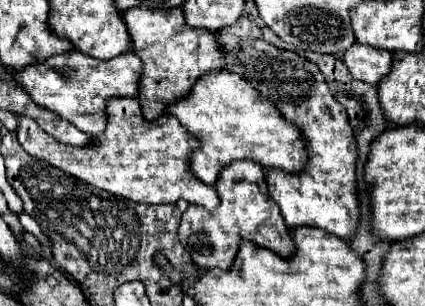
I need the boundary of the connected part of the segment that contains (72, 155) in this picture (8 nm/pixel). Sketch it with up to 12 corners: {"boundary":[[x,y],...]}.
{"boundary":[[136,98],[106,100],[106,130],[62,144],[18,116],[38,160],[146,204],[218,206],[188,172],[196,138]]}

